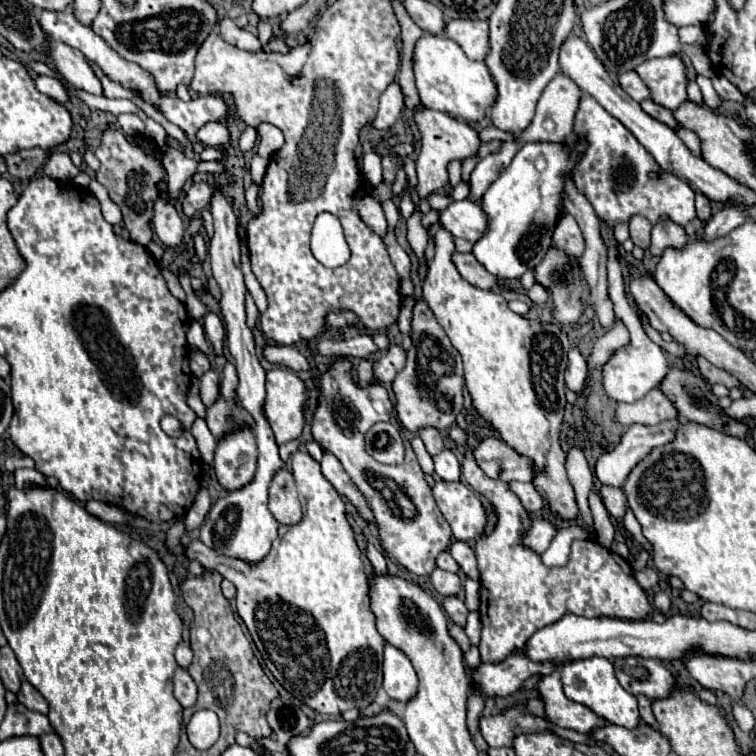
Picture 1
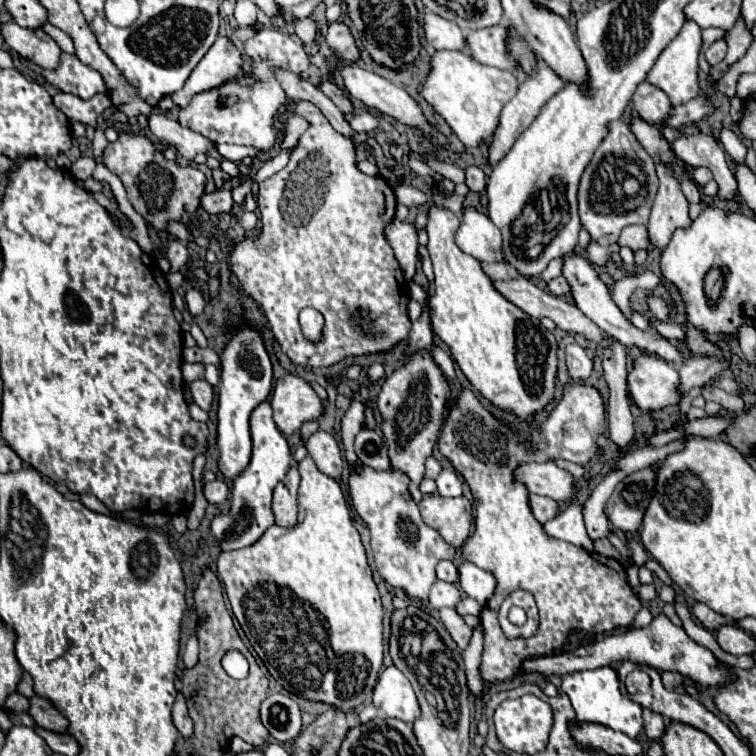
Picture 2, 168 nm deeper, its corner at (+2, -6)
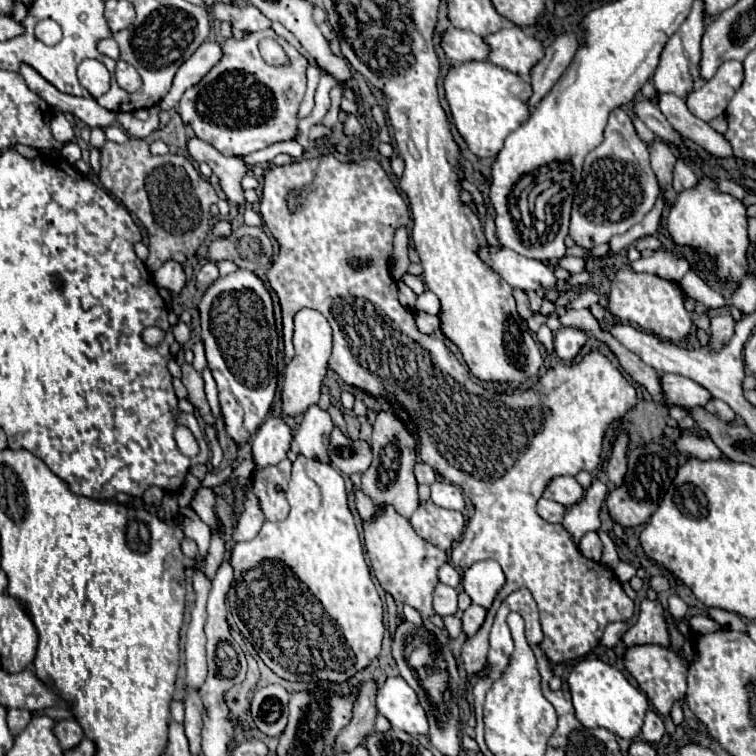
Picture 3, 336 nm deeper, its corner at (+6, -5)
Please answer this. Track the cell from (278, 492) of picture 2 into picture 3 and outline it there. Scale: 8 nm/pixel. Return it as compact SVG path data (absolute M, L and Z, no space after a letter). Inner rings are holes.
M285 458L281 464L261 470L253 478L255 494L261 502L261 510L267 520L285 520L289 514L287 502L287 484L291 478L291 462Z

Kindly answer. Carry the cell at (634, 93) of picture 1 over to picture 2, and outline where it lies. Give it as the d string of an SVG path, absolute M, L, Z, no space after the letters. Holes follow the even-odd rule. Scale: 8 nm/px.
M643 81L635 95L633 95L633 107L637 113L653 125L663 125L671 115L671 101L669 97L655 85Z

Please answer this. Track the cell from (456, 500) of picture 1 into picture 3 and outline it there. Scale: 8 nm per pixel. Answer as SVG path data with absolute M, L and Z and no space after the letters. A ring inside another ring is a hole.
M431 500L421 502L409 522L423 540L439 546L441 550L449 550L453 542L461 538L465 528L465 518L461 512L437 508Z

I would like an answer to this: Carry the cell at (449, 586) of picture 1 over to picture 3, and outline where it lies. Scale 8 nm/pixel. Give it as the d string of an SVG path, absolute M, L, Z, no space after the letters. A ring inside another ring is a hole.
M437 584L433 592L433 608L439 616L455 614L457 612L457 590L449 588L447 584Z

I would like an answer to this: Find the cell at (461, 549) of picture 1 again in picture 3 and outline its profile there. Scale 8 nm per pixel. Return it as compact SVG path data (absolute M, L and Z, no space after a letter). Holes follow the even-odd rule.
M481 560L465 570L461 584L475 604L489 608L505 584L505 574L495 560Z

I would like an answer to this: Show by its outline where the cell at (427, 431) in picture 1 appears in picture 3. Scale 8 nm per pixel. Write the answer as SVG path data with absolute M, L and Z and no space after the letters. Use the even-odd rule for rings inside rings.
M417 462L415 464L415 478L419 484L433 484L437 480L437 474L433 468L429 468L429 464Z

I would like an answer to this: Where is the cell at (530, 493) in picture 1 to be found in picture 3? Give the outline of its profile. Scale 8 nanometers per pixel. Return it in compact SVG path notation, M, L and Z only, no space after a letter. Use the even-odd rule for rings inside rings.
M541 498L537 502L537 514L543 520L547 520L547 522L561 522L563 520L563 514L565 514L565 506L563 504L557 504L555 500Z

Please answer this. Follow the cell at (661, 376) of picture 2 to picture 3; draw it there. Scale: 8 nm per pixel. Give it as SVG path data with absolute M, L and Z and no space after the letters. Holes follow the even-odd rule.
M661 374L661 388L665 388L665 396L669 396L667 406L695 408L711 400L711 394L703 386L679 374Z

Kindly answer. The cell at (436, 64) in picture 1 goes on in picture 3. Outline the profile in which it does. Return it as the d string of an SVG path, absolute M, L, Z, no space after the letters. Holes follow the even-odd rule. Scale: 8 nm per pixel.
M485 60L451 66L443 78L443 90L457 132L467 142L469 150L479 158L497 156L507 134L529 118L529 110L525 104L531 96L529 82Z

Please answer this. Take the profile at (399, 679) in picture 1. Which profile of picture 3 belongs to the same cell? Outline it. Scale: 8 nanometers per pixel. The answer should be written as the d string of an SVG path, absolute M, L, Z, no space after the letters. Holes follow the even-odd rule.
M389 676L383 686L377 690L377 710L383 714L391 726L405 730L409 734L427 734L427 716L425 710L419 706L417 694L411 690L411 686L401 678L401 676Z

